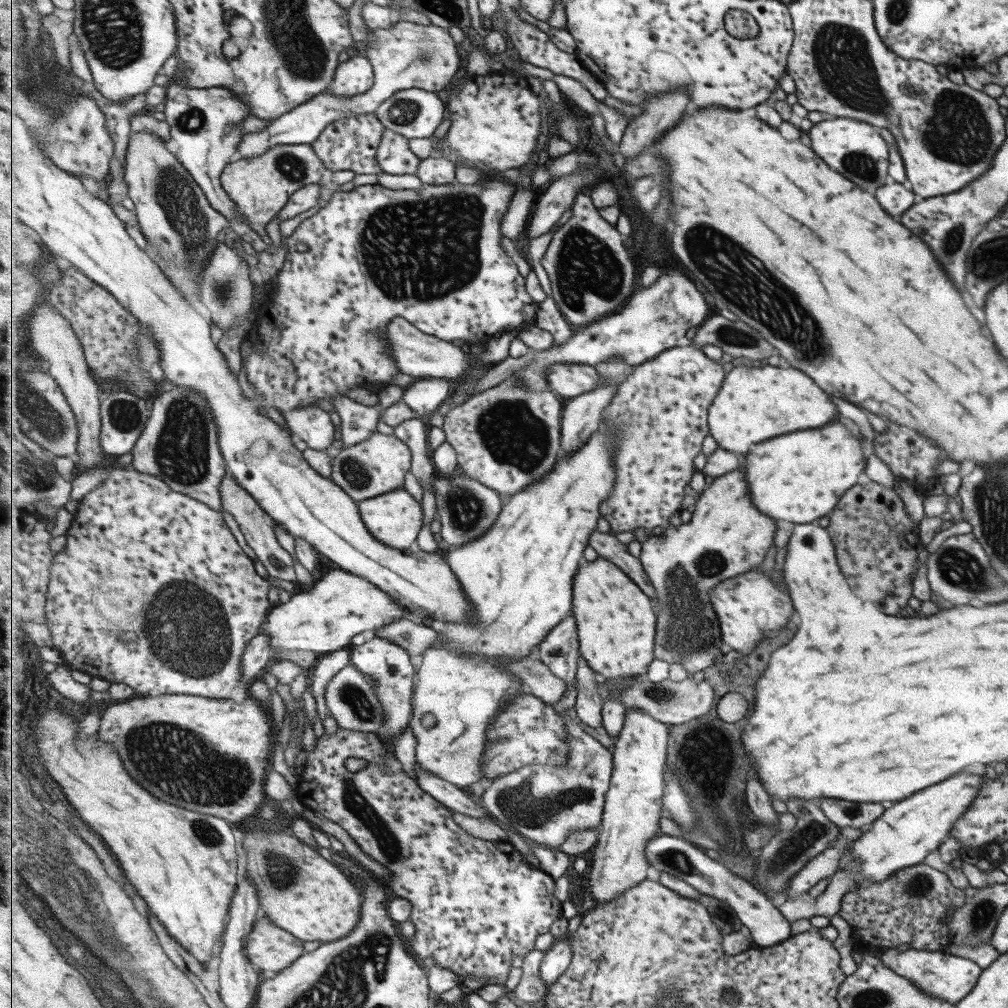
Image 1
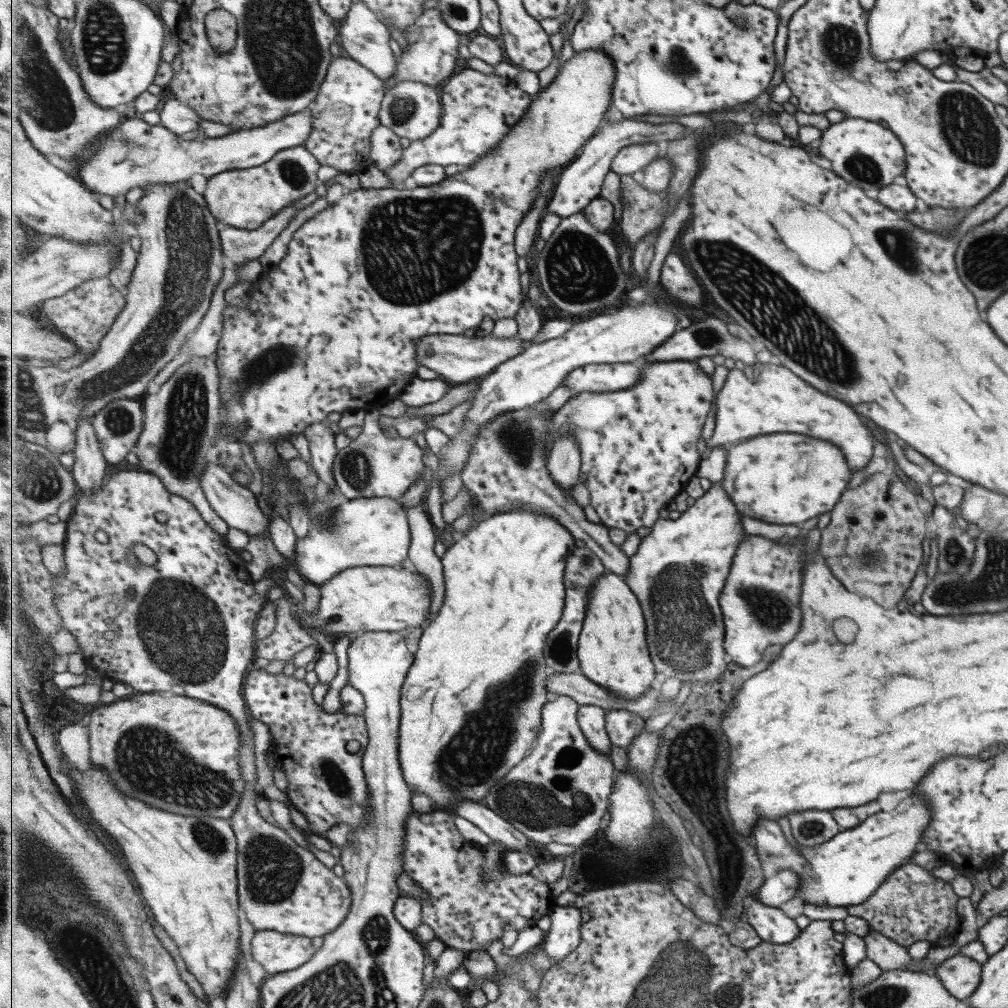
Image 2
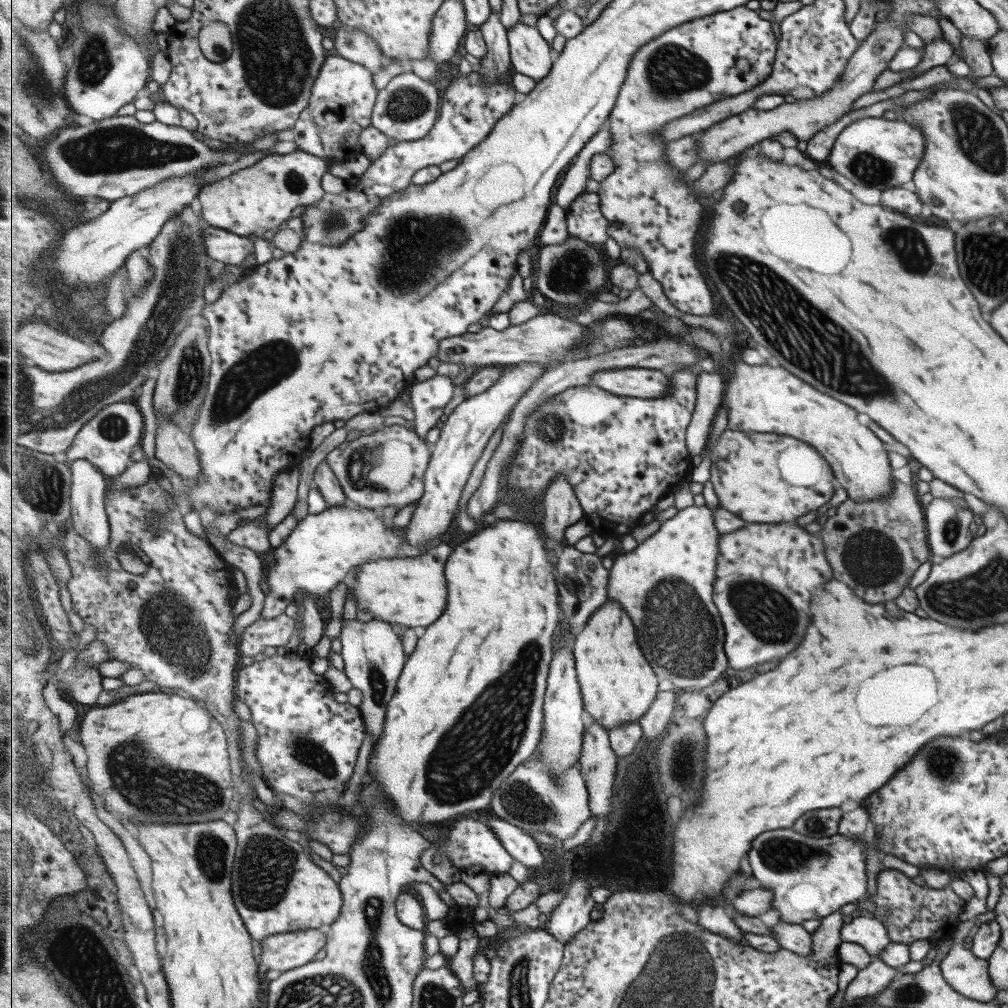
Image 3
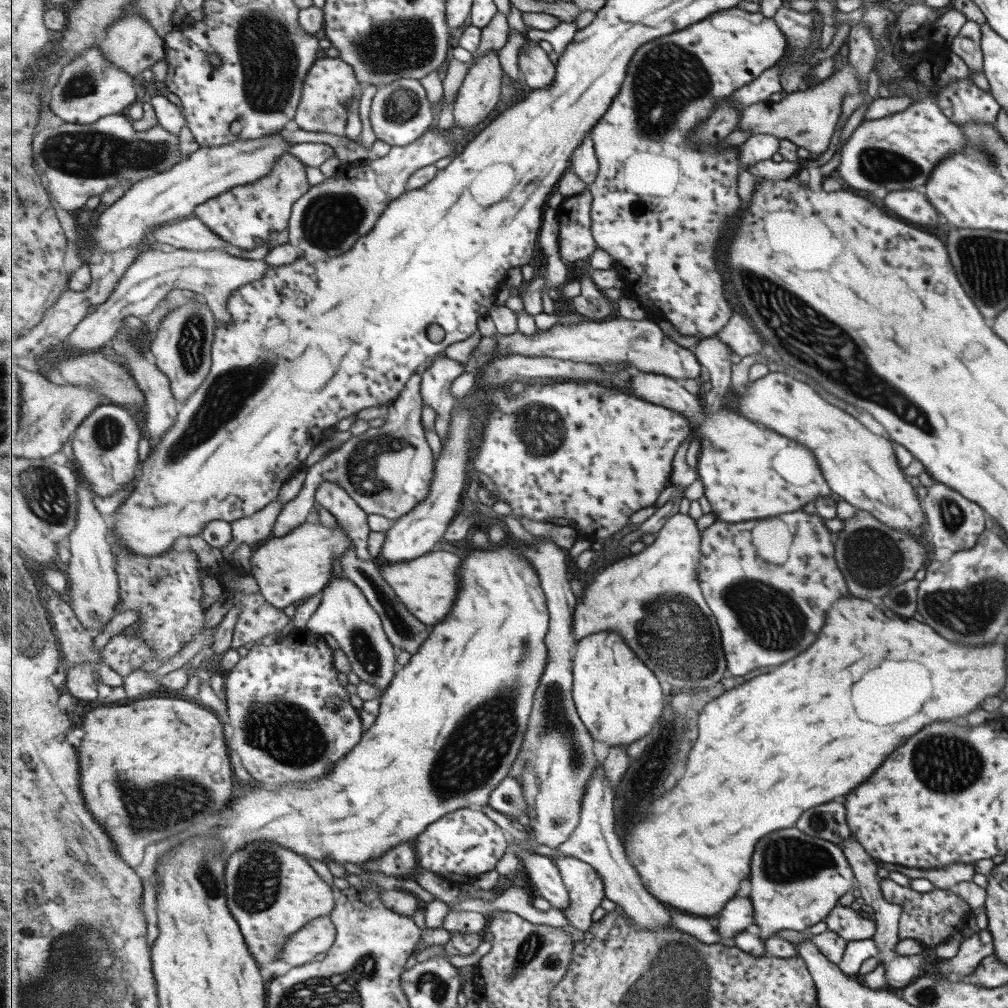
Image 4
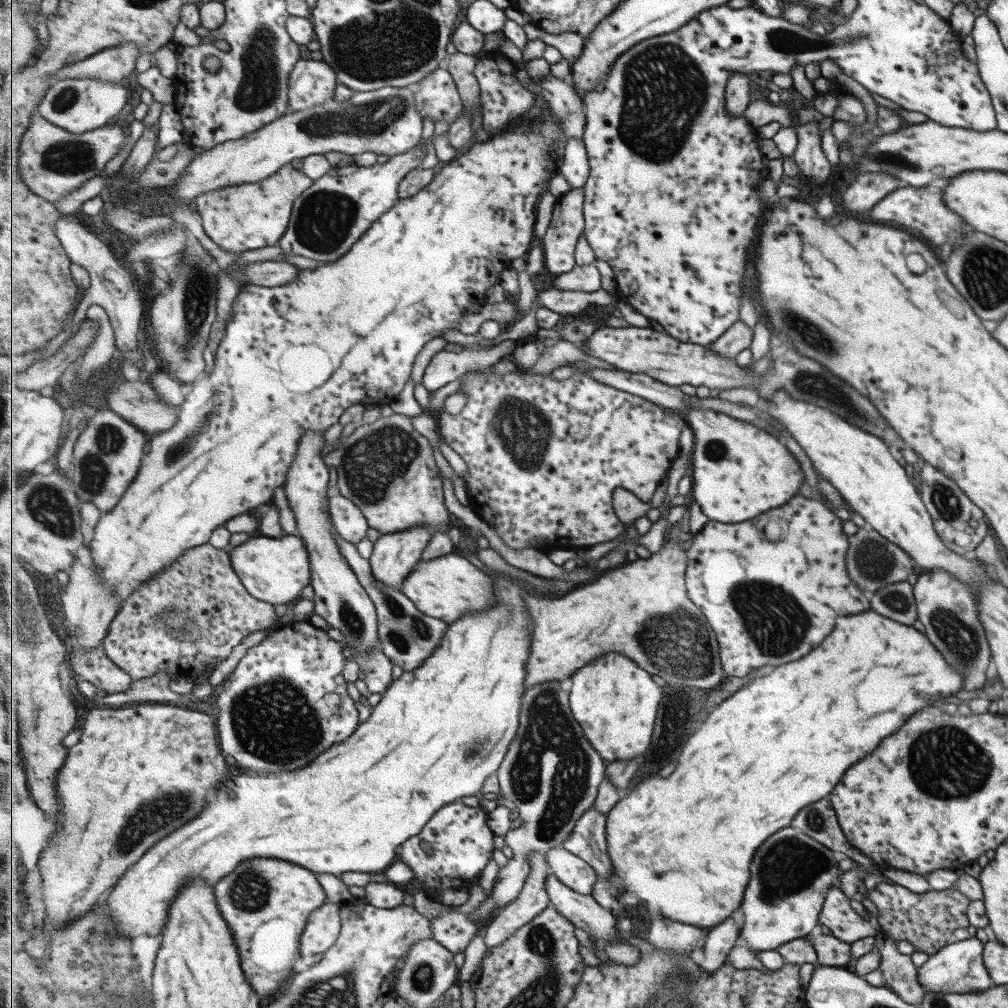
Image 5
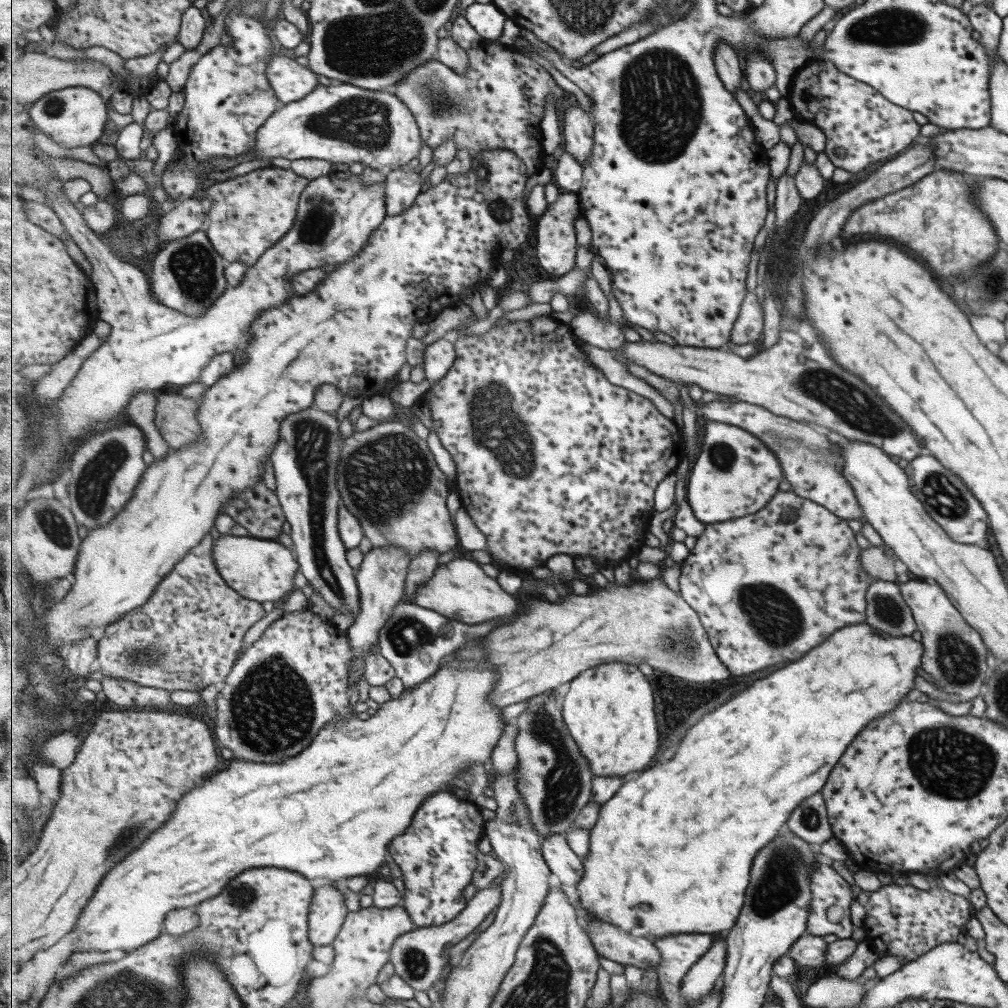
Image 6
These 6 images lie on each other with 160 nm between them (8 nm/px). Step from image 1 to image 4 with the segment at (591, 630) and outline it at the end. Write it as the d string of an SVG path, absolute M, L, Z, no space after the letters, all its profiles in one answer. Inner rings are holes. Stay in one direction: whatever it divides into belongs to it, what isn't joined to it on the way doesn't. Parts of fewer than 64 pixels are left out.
M603 631L583 637L576 645L573 655L575 675L573 694L576 707L594 739L604 742L609 747L629 746L653 732L655 722L663 714L665 706L663 694L667 689L656 672L645 664L620 632Z

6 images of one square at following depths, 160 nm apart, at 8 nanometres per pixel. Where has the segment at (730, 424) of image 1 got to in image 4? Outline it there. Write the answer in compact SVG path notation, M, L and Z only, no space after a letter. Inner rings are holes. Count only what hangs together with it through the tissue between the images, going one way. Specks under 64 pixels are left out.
M769 372L767 376L754 380L738 398L738 406L740 414L751 422L760 422L769 430L779 432L781 436L801 442L805 448L813 450L828 487L831 492L839 496L839 500L844 500L853 508L866 510L869 516L884 522L889 528L905 531L908 535L919 539L921 524L924 522L922 507L917 501L913 487L901 475L902 469L897 465L890 442L871 434L853 414L847 414L839 407L823 402L823 398L811 386L797 382L781 372Z

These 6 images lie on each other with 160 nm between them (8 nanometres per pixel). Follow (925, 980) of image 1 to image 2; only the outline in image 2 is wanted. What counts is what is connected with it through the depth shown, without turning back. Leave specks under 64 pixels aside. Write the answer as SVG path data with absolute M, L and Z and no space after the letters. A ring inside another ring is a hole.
M868 931L863 937L867 958L873 961L881 971L904 970L917 971L919 961L909 957L907 948L875 932ZM955 954L935 964L930 970L923 971L934 974L953 998L963 1001L969 999L971 993L977 988L980 968L981 964L968 956Z

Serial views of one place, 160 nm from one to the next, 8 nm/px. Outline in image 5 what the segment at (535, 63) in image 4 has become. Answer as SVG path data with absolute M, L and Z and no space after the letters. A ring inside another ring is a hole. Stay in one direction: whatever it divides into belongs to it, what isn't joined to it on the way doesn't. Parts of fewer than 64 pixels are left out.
M548 74L539 85L539 92L543 96L544 100L548 103L549 108L553 110L555 114L561 117L564 124L567 138L584 138L586 119L586 105L582 95L578 93L576 87L569 79L559 79Z

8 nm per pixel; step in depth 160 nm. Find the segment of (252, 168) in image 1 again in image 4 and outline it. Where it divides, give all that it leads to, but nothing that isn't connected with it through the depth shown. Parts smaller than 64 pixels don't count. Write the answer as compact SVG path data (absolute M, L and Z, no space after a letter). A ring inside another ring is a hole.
M285 153L276 160L267 176L234 186L219 197L205 201L198 205L195 215L231 245L250 251L261 241L289 228L294 205L311 189L307 165L295 155Z

